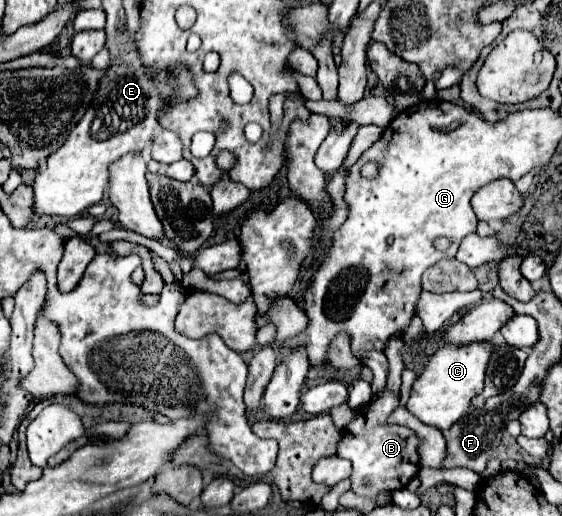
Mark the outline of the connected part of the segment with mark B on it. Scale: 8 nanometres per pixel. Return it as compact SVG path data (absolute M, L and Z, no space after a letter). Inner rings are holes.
M384 388L380 396L374 396L368 404L360 406L356 410L356 416L352 418L352 422L342 430L342 440L338 442L338 456L352 462L351 490L358 496L364 496L370 500L378 500L382 494L392 496L394 492L404 488L420 470L420 456L418 456L420 438L418 438L418 434L400 424L386 424L386 418L396 408L398 408L398 396L394 392L390 392L388 388ZM364 480L370 480L370 486L364 486Z

